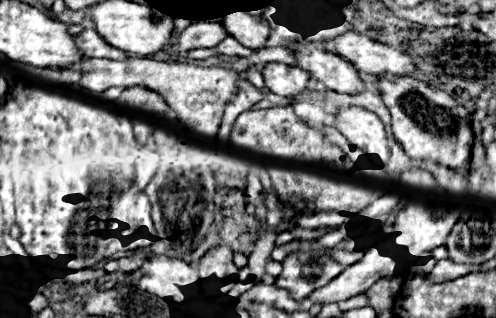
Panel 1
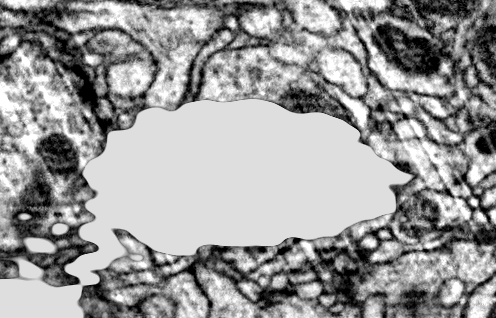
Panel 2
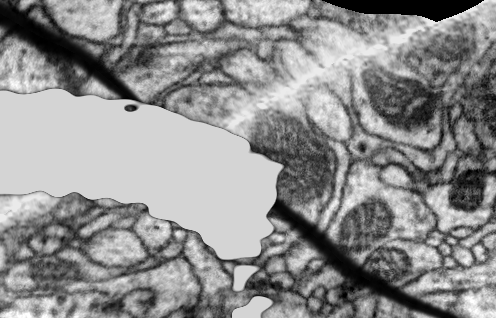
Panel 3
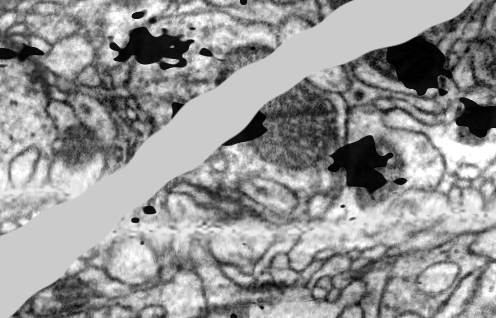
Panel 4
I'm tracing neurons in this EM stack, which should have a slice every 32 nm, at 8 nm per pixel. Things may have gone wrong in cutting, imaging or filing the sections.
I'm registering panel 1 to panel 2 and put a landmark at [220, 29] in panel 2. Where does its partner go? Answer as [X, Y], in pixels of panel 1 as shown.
[246, 88]

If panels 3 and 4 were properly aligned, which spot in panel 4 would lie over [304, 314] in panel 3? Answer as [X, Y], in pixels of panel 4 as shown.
[311, 303]

